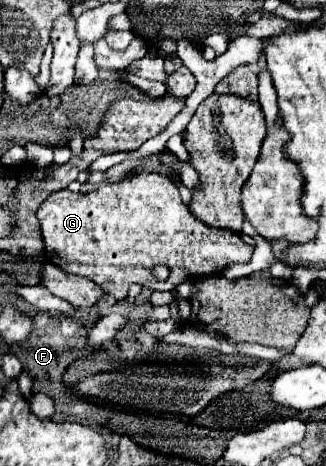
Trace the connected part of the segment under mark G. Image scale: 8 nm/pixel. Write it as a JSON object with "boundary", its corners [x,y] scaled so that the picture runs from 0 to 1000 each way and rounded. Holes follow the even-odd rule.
{"boundary":[[[429,371],[405,384],[374,384],[362,393],[319,393],[288,414],[227,414],[206,403],[160,414],[123,444],[117,470],[141,521],[141,556],[209,586],[233,586],[282,599],[319,624],[344,629],[356,642],[387,637],[405,607],[436,607],[479,624],[528,624],[558,607],[571,586],[675,586],[706,564],[761,564],[779,530],[755,526],[730,500],[706,491],[644,491],[620,483],[558,436],[540,397],[491,371]],[[485,564],[515,569],[521,594],[485,603],[472,594],[472,573]]]}

